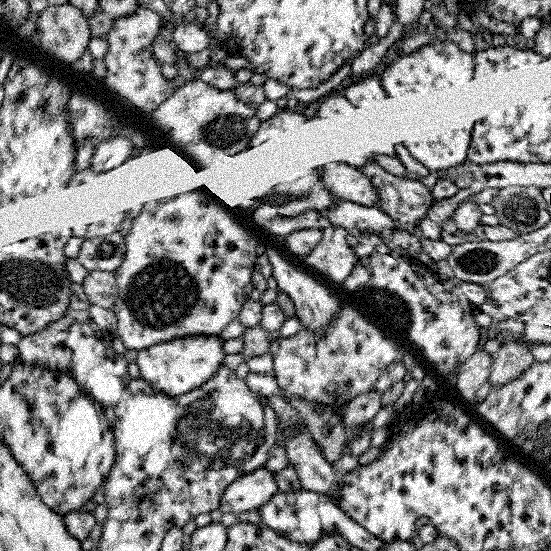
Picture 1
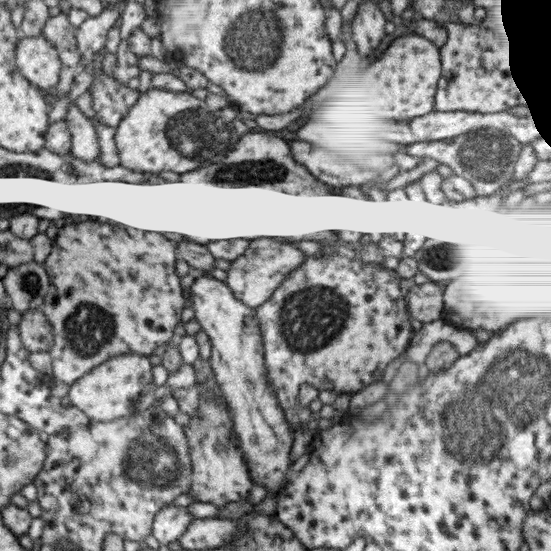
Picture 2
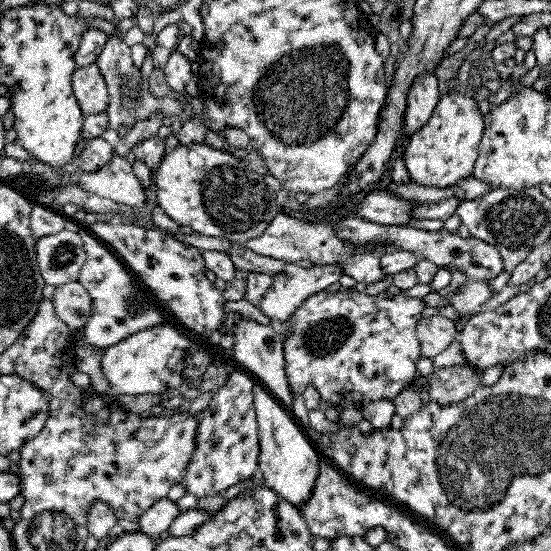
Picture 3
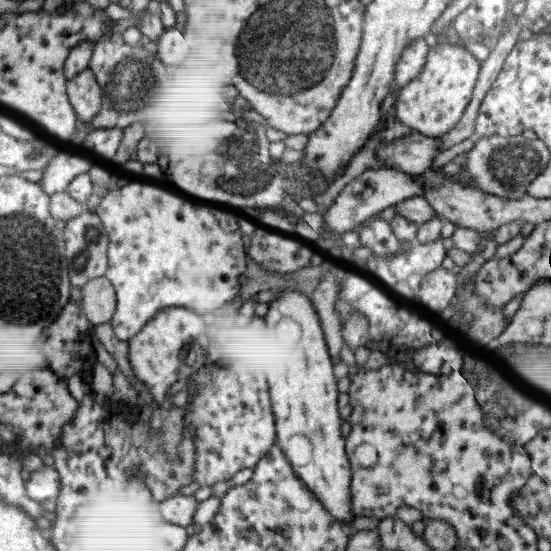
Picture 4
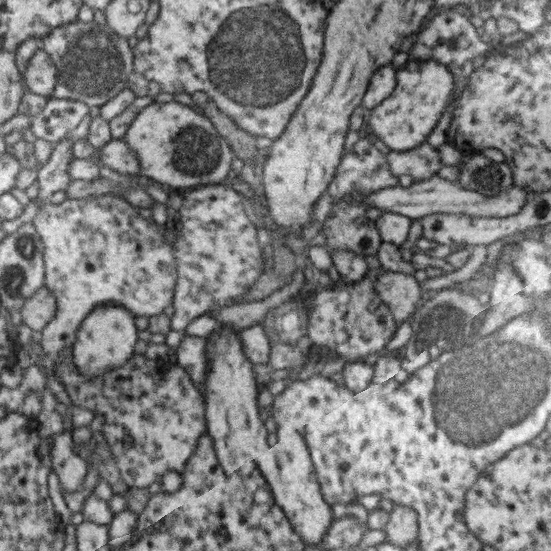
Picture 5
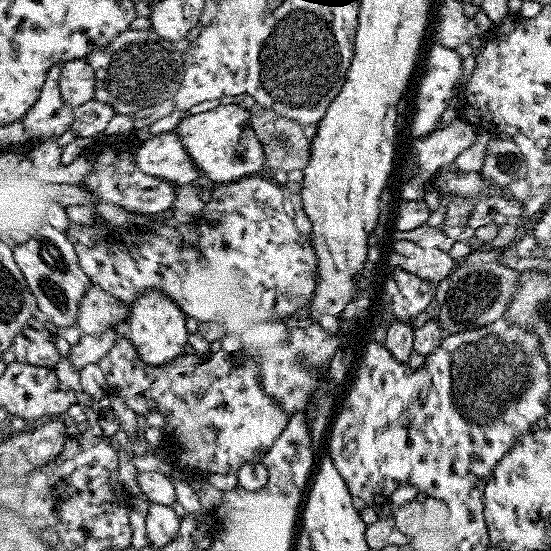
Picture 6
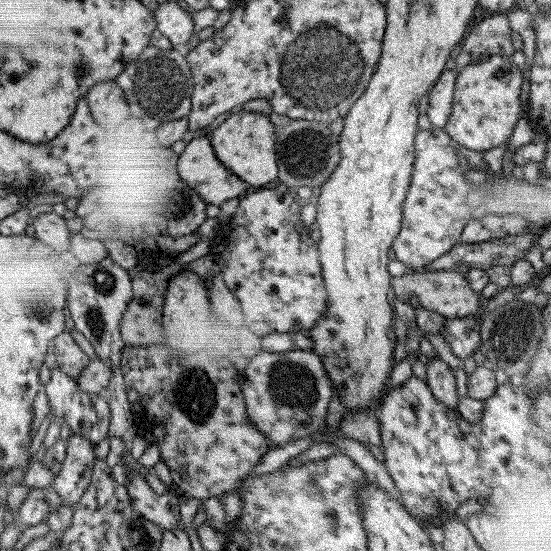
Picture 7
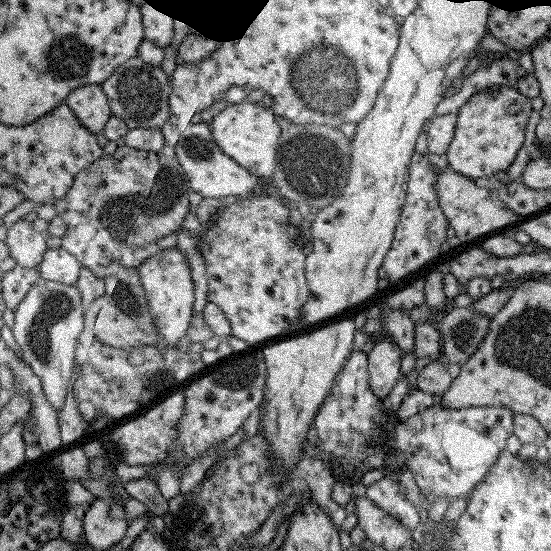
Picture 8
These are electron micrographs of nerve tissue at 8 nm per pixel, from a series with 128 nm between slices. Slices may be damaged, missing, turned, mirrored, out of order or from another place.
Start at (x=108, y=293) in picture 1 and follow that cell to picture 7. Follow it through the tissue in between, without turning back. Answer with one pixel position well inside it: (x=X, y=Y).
(x=143, y=326)

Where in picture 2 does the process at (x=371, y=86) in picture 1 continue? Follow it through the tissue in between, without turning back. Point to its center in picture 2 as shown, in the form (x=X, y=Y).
(x=437, y=126)

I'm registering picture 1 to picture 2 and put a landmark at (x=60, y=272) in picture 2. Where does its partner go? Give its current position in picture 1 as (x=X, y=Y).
(x=139, y=241)

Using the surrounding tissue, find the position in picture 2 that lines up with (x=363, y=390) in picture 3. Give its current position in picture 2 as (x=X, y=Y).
(x=358, y=370)

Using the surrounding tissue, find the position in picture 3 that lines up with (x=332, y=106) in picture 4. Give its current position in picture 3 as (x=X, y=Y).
(x=343, y=167)

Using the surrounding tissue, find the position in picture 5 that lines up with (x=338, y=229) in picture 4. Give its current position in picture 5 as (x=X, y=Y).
(x=305, y=237)

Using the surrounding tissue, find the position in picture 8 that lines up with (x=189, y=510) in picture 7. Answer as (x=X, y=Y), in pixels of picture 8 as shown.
(x=127, y=479)

